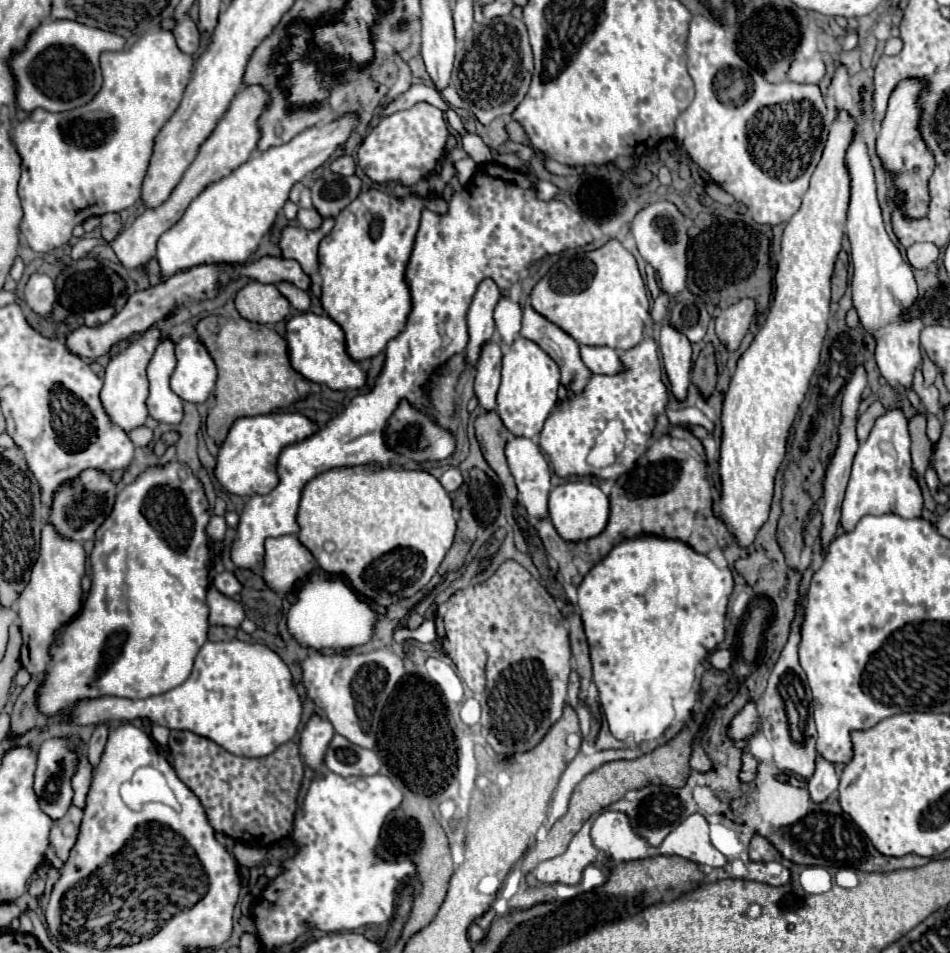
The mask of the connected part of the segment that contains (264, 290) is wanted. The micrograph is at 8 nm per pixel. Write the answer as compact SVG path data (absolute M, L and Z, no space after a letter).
M252 280L236 294L236 310L250 322L276 324L290 314L290 302L274 284L260 284Z

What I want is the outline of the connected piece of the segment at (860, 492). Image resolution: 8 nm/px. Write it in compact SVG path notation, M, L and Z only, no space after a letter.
M900 408L888 410L876 420L868 440L860 444L858 454L854 456L846 496L842 502L840 526L844 532L850 532L866 514L898 514L902 518L920 518L922 508L922 488L912 470L906 416Z

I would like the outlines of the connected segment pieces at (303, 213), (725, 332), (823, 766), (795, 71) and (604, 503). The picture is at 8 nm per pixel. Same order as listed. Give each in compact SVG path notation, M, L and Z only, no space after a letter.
M298 208L296 222L298 222L298 226L302 226L302 228L306 228L306 230L316 230L316 228L320 228L320 224L322 224L322 216L320 216L314 208L310 208L310 210Z
M744 298L738 304L728 306L718 314L718 318L716 318L716 336L720 338L722 346L728 352L738 350L744 334L748 332L750 324L754 320L754 312L756 312L754 300Z
M818 756L816 760L816 772L808 782L808 792L814 804L822 804L830 794L836 792L838 788L838 774L834 772L834 764L826 762L824 758Z
M822 52L802 62L796 60L788 70L788 78L794 82L802 82L802 84L816 84L824 78L824 74L826 74L826 64L824 64Z
M566 480L550 490L548 496L550 520L564 540L588 540L598 536L608 522L608 496L592 482Z

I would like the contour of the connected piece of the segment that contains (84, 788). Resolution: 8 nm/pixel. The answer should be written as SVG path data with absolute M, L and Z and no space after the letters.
M80 754L80 766L78 766L78 772L72 780L74 806L78 806L78 808L86 806L86 794L88 794L88 788L90 788L90 778L92 778L92 766L86 760L86 756Z

